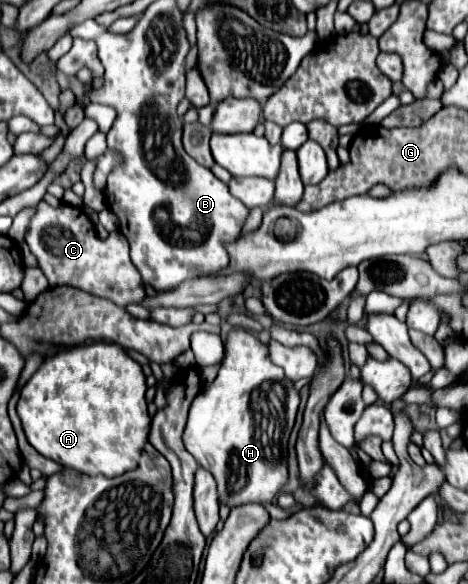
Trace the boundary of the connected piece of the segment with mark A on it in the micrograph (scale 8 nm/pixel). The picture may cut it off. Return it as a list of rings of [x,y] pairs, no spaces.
[[[98,342],[46,358],[22,388],[16,408],[28,442],[42,456],[88,476],[104,474],[112,478],[134,470],[144,446],[148,444],[148,426],[152,426],[152,416],[148,414],[146,390],[146,376],[140,364],[120,346]]]

